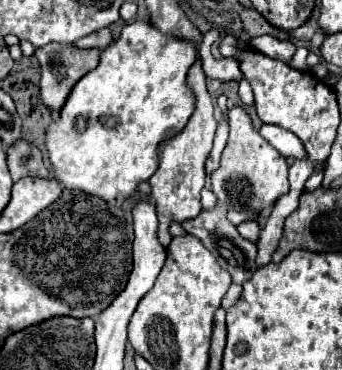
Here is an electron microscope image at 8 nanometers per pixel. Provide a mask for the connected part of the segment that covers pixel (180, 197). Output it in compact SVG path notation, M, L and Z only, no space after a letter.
M197 61L189 69L189 87L197 95L197 111L191 115L185 129L181 133L177 133L173 139L169 139L161 147L159 169L149 179L151 197L153 197L155 205L157 205L157 215L159 215L159 241L161 241L161 245L165 249L169 247L169 243L173 239L171 233L169 233L169 225L173 221L183 223L187 219L193 219L201 211L199 193L201 193L201 189L205 185L205 159L209 157L213 137L215 137L215 127L217 127L217 121L213 117L211 97L209 97L207 87L205 87L205 73L201 69L201 61Z

